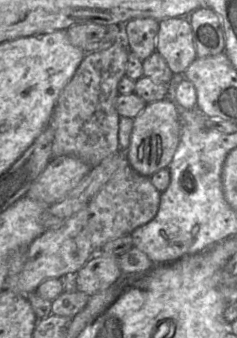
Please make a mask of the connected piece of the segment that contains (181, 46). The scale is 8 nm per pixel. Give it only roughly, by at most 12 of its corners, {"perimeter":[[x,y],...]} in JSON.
{"perimeter":[[188,17],[159,21],[156,51],[174,75],[197,58]]}

